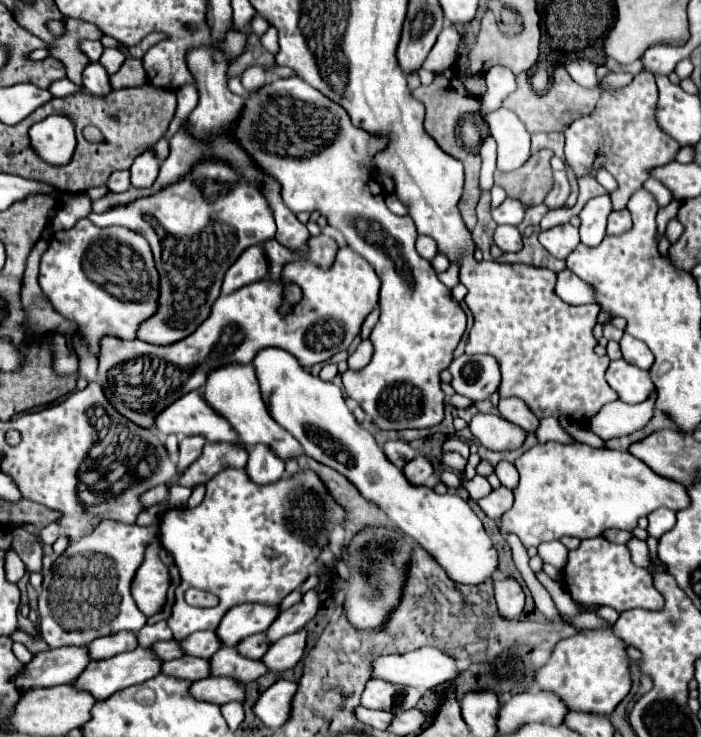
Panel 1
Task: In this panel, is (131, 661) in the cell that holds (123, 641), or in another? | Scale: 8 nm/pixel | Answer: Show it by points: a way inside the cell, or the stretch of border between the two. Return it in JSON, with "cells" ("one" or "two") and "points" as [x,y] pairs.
{"cells":"two","points":[[92,660],[98,661],[99,659],[111,658],[115,655],[119,655],[119,653],[133,651],[133,649],[136,649],[138,646]]}

